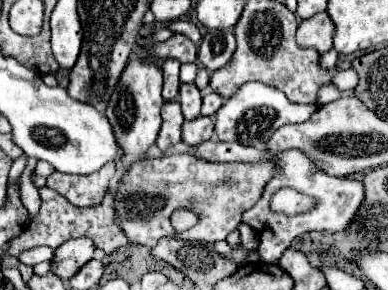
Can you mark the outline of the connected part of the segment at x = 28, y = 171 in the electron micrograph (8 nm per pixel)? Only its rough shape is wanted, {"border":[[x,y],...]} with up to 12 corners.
{"border":[[27,158],[21,174],[21,202],[31,216],[41,206],[39,192],[31,182],[35,158]]}

